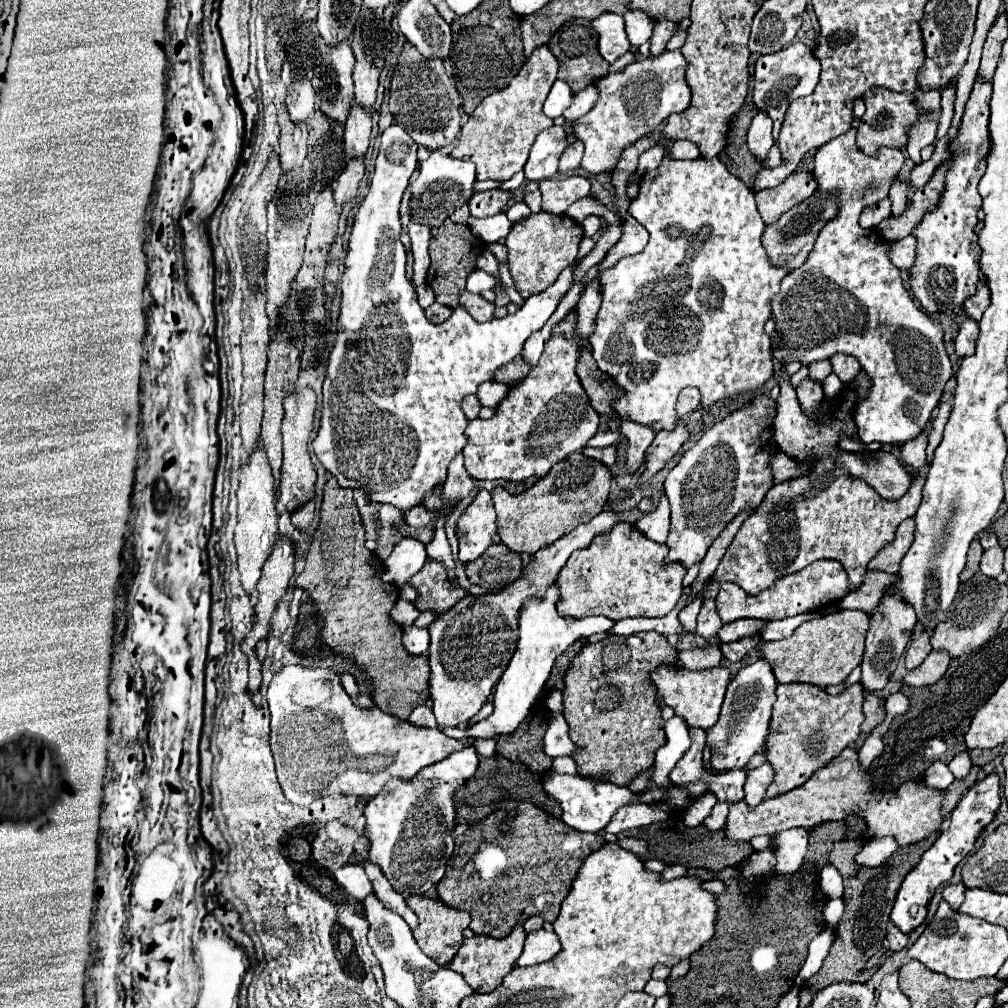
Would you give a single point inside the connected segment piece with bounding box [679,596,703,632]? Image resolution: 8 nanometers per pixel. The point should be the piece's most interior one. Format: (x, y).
(687, 616)

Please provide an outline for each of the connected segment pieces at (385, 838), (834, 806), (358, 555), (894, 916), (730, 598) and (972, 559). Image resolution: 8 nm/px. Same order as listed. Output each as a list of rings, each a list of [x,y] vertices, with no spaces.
[[[467,746],[461,752],[451,754],[447,760],[441,760],[439,764],[431,764],[415,780],[391,780],[387,784],[387,792],[383,796],[377,796],[375,800],[367,802],[363,816],[365,816],[365,836],[369,840],[369,860],[377,864],[383,872],[383,876],[391,882],[393,890],[399,894],[423,894],[431,886],[435,886],[447,868],[447,862],[453,854],[453,842],[451,836],[455,828],[455,806],[453,806],[453,794],[475,774],[479,764],[475,748]]]
[[[845,748],[835,760],[831,760],[825,768],[819,768],[803,786],[787,792],[785,796],[777,796],[775,800],[763,800],[757,808],[747,808],[745,802],[733,804],[729,808],[729,816],[725,822],[725,836],[729,840],[745,840],[749,842],[753,836],[773,836],[777,832],[789,830],[789,828],[813,828],[821,822],[827,820],[845,820],[845,816],[849,814],[859,814],[863,818],[863,822],[867,824],[865,830],[865,840],[869,838],[881,838],[881,836],[893,836],[897,840],[899,846],[911,846],[917,844],[921,840],[925,840],[931,832],[941,830],[941,824],[945,822],[945,818],[941,816],[941,802],[943,802],[945,790],[938,790],[925,786],[924,782],[903,782],[897,790],[891,792],[881,792],[875,790],[873,786],[873,776],[869,774],[869,770],[865,766],[859,764],[857,758],[857,750],[855,748]]]
[[[329,478],[329,482],[323,488],[323,504],[321,504],[321,520],[317,530],[313,532],[313,540],[307,552],[305,568],[297,576],[295,586],[303,588],[313,606],[317,608],[317,614],[323,618],[323,630],[321,640],[325,646],[329,646],[333,652],[337,652],[343,658],[353,658],[353,662],[367,672],[367,678],[373,686],[373,702],[379,710],[385,714],[397,716],[397,718],[409,718],[409,714],[427,702],[429,698],[429,658],[427,656],[413,656],[409,654],[401,644],[403,630],[389,620],[389,610],[397,602],[397,586],[385,584],[381,580],[381,574],[385,572],[383,562],[365,548],[365,530],[361,524],[359,510],[353,502],[353,490],[351,488],[339,488],[335,478]]]
[[[989,774],[985,780],[977,782],[959,800],[957,808],[951,814],[949,826],[939,834],[935,844],[923,854],[921,862],[905,876],[905,880],[897,892],[897,900],[891,910],[891,920],[895,926],[901,928],[903,934],[909,934],[925,920],[927,906],[929,906],[935,890],[953,876],[955,866],[973,850],[973,844],[975,844],[979,832],[995,818],[999,804],[1001,804],[1001,798],[999,798],[999,776],[997,774]]]
[[[817,560],[795,574],[779,578],[777,584],[773,584],[771,588],[767,588],[765,592],[761,592],[757,596],[749,596],[745,590],[741,590],[737,584],[731,584],[731,582],[721,584],[721,590],[717,596],[717,612],[723,620],[723,624],[729,624],[729,622],[739,620],[739,618],[783,620],[789,616],[805,614],[805,612],[817,612],[819,608],[823,608],[827,604],[839,602],[841,598],[845,598],[847,586],[849,586],[849,578],[839,562]]]
[[[975,538],[975,540],[971,542],[969,554],[967,554],[967,566],[965,566],[963,574],[961,574],[961,582],[969,580],[975,572],[979,572],[979,562],[981,562],[981,556],[983,556],[983,548],[981,548],[981,544],[979,544],[979,538]]]

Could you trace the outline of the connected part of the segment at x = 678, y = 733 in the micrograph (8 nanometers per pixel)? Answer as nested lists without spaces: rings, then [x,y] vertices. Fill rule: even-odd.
[[[673,716],[671,720],[665,722],[665,744],[657,748],[657,758],[655,758],[655,774],[653,782],[655,784],[669,784],[669,772],[673,766],[685,756],[685,752],[691,746],[691,738],[687,732],[685,720],[679,720],[679,716]]]

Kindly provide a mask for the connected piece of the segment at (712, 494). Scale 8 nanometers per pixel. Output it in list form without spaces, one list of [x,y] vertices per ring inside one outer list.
[[[768,394],[758,395],[747,405],[731,414],[727,414],[721,422],[709,428],[695,446],[691,446],[679,460],[679,464],[665,478],[665,494],[671,502],[671,528],[667,536],[667,556],[665,564],[679,562],[685,568],[701,562],[713,540],[727,528],[729,520],[735,518],[743,510],[755,510],[763,502],[765,494],[773,486],[771,458],[777,454],[779,446],[773,436],[773,418],[777,416],[777,403]]]

